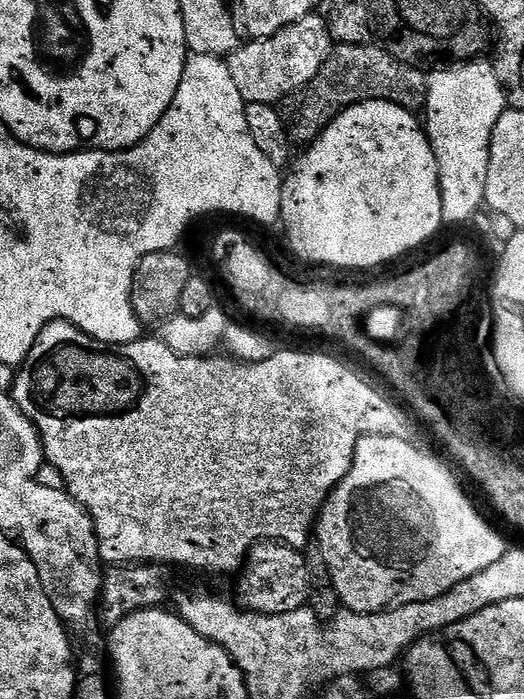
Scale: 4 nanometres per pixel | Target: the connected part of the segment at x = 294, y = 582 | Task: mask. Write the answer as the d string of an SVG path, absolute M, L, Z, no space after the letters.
M257 543L247 557L244 577L240 580L240 596L245 604L243 607L262 615L278 615L301 607L310 592L310 576L308 580L308 568L304 565L303 555L303 551L282 543Z

